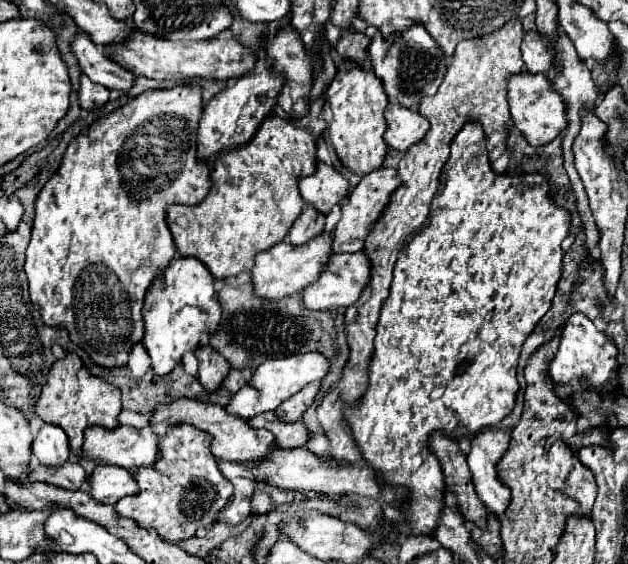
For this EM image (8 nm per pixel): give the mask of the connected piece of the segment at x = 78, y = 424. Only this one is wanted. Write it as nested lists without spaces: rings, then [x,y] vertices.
[[[67,354],[65,358],[55,362],[55,368],[51,368],[51,376],[47,376],[47,384],[43,386],[35,412],[43,422],[63,428],[63,432],[69,436],[69,446],[73,456],[81,460],[85,428],[89,426],[117,428],[119,426],[117,416],[121,412],[121,390],[97,376],[91,376],[89,370],[83,366],[83,362],[75,354]]]

